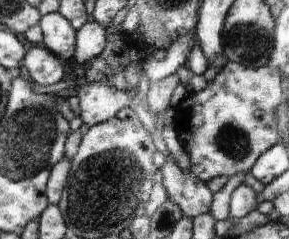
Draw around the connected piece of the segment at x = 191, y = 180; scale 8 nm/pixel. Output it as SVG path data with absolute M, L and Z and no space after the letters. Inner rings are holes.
M171 155L160 171L167 199L181 210L182 217L193 220L210 211L214 193L193 172L183 172Z

